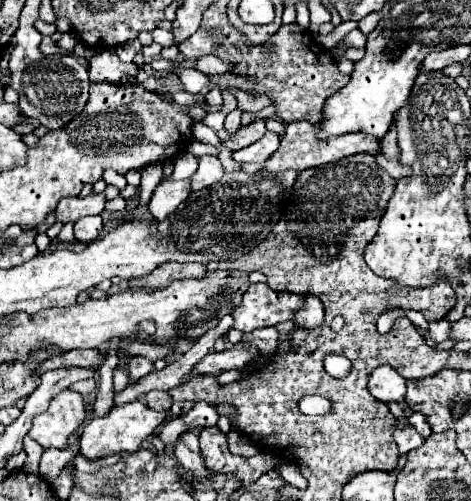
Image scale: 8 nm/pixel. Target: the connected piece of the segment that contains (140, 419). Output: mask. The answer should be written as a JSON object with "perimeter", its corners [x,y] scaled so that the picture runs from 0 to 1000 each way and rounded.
{"perimeter":[[[280,800],[280,804],[263,804],[263,808],[246,808],[238,812],[221,832],[195,832],[174,860],[170,872],[170,904],[183,916],[208,916],[234,904],[285,904],[297,896],[301,880],[323,868],[331,860],[331,852],[340,852],[352,840],[352,824],[335,824],[323,820],[314,808],[306,808],[301,800]]]}

